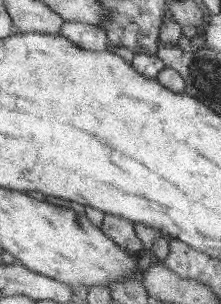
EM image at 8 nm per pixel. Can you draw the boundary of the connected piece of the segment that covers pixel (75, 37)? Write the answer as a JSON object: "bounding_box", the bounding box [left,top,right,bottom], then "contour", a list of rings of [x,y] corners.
{"bounding_box":[61,22,110,51],"contour":[[[66,22],[61,35],[66,36],[73,44],[92,51],[105,51],[110,38],[104,28],[81,22]]]}

